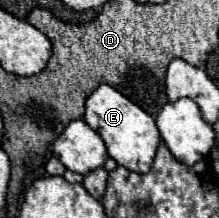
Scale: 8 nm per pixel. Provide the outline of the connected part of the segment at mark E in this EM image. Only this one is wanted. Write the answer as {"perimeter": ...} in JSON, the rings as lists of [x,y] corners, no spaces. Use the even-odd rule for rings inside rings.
{"perimeter":[[[100,85],[86,101],[86,115],[84,121],[104,139],[108,147],[108,155],[122,167],[134,171],[134,173],[146,173],[152,167],[156,149],[162,141],[160,131],[156,127],[156,121],[152,115],[148,115],[144,109],[140,109],[136,103],[126,99],[122,93],[118,93],[110,85]]]}

